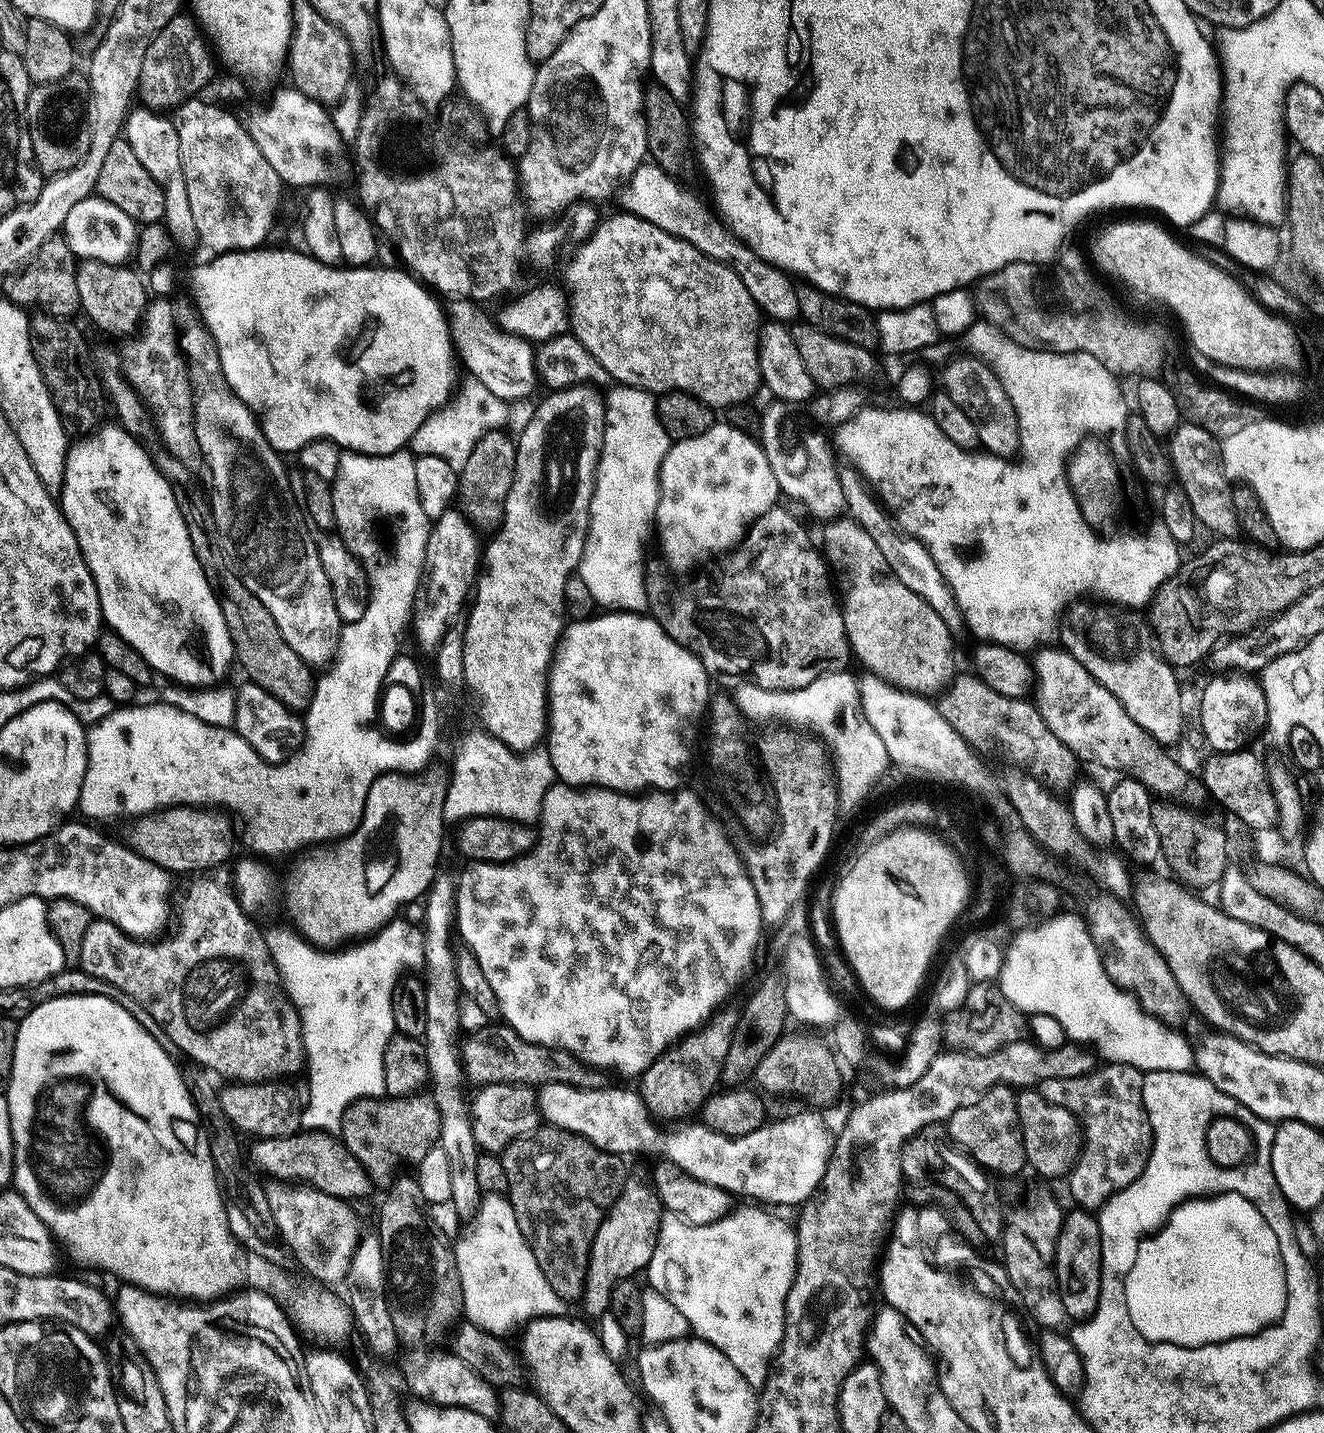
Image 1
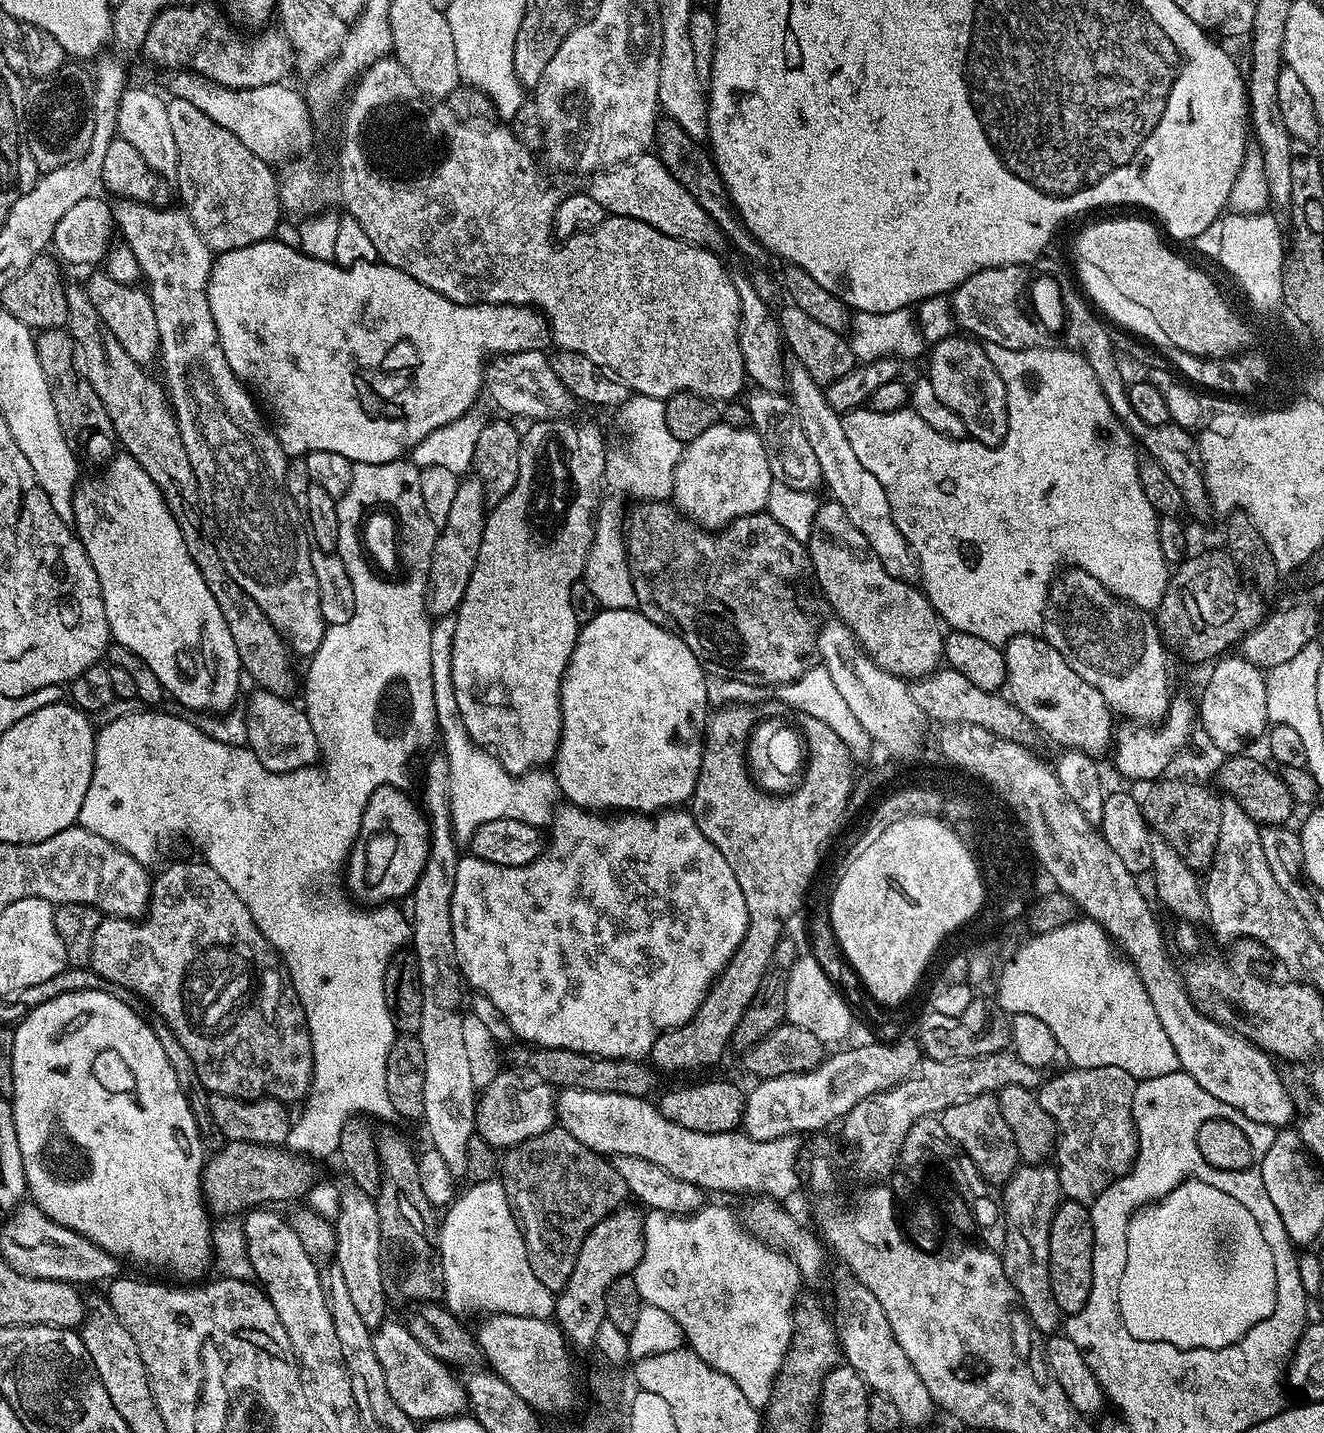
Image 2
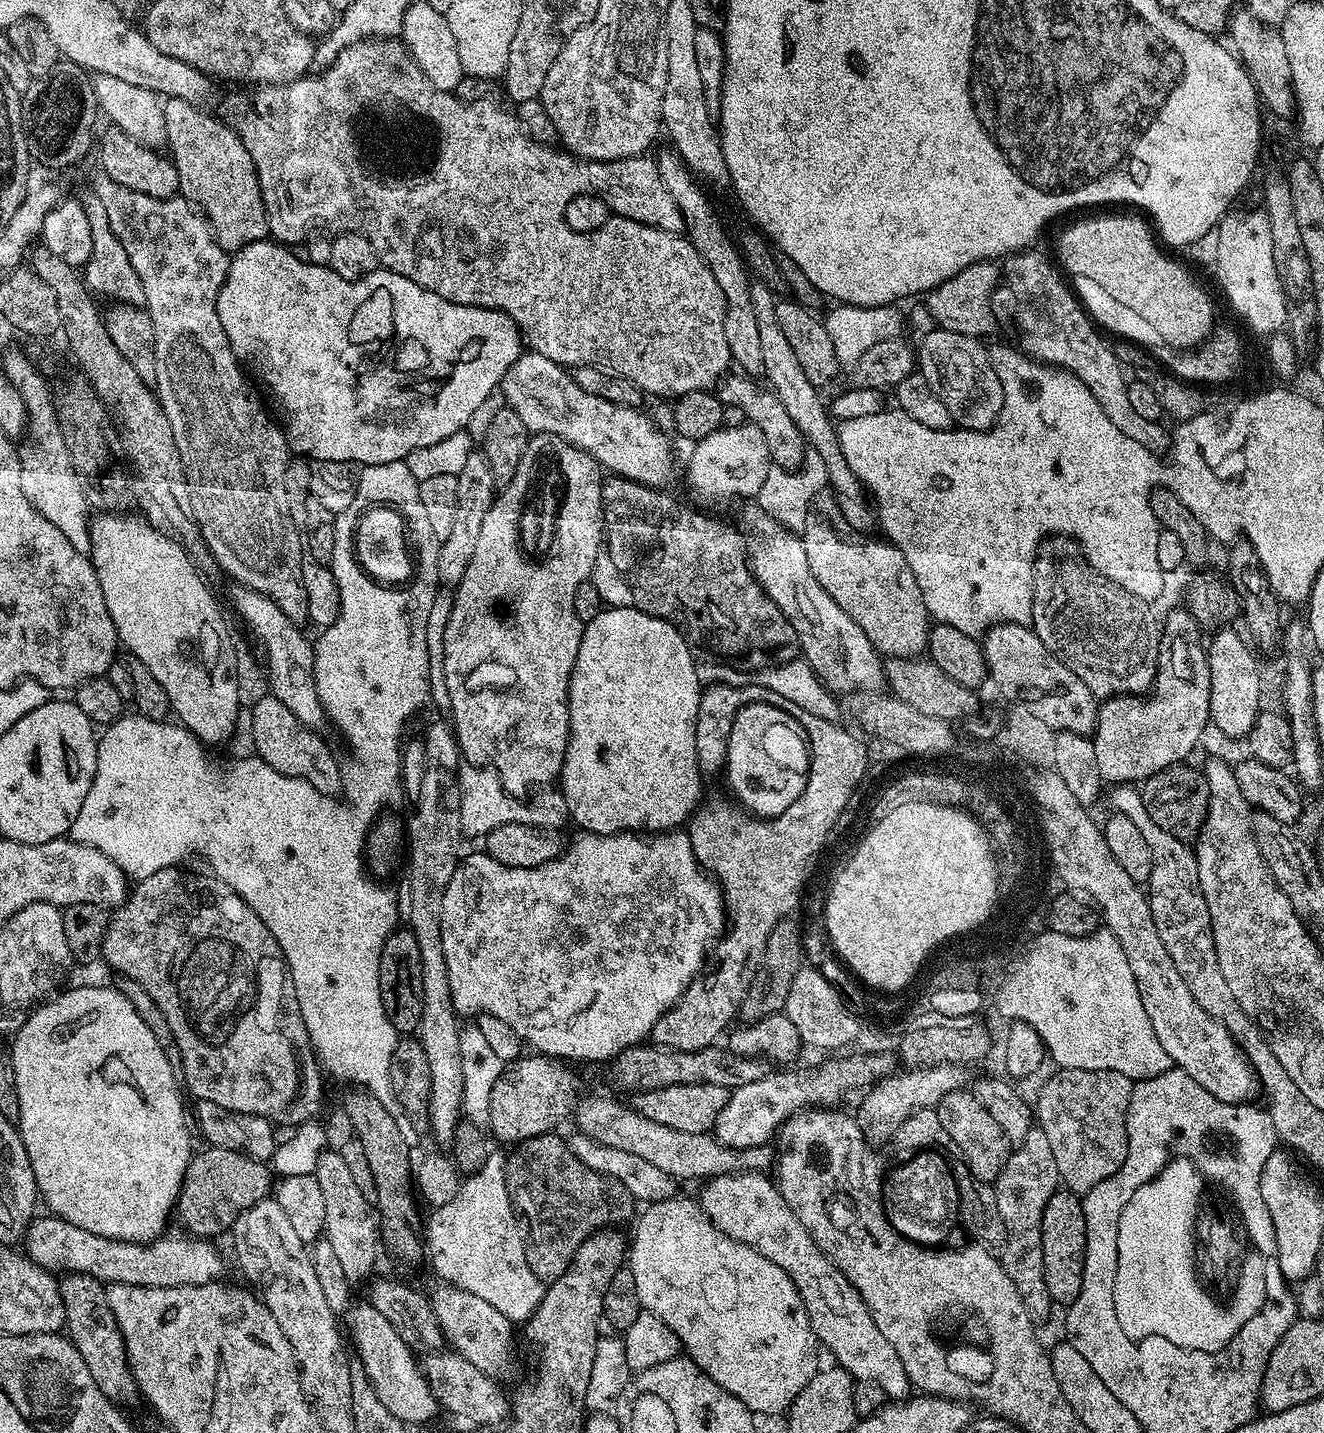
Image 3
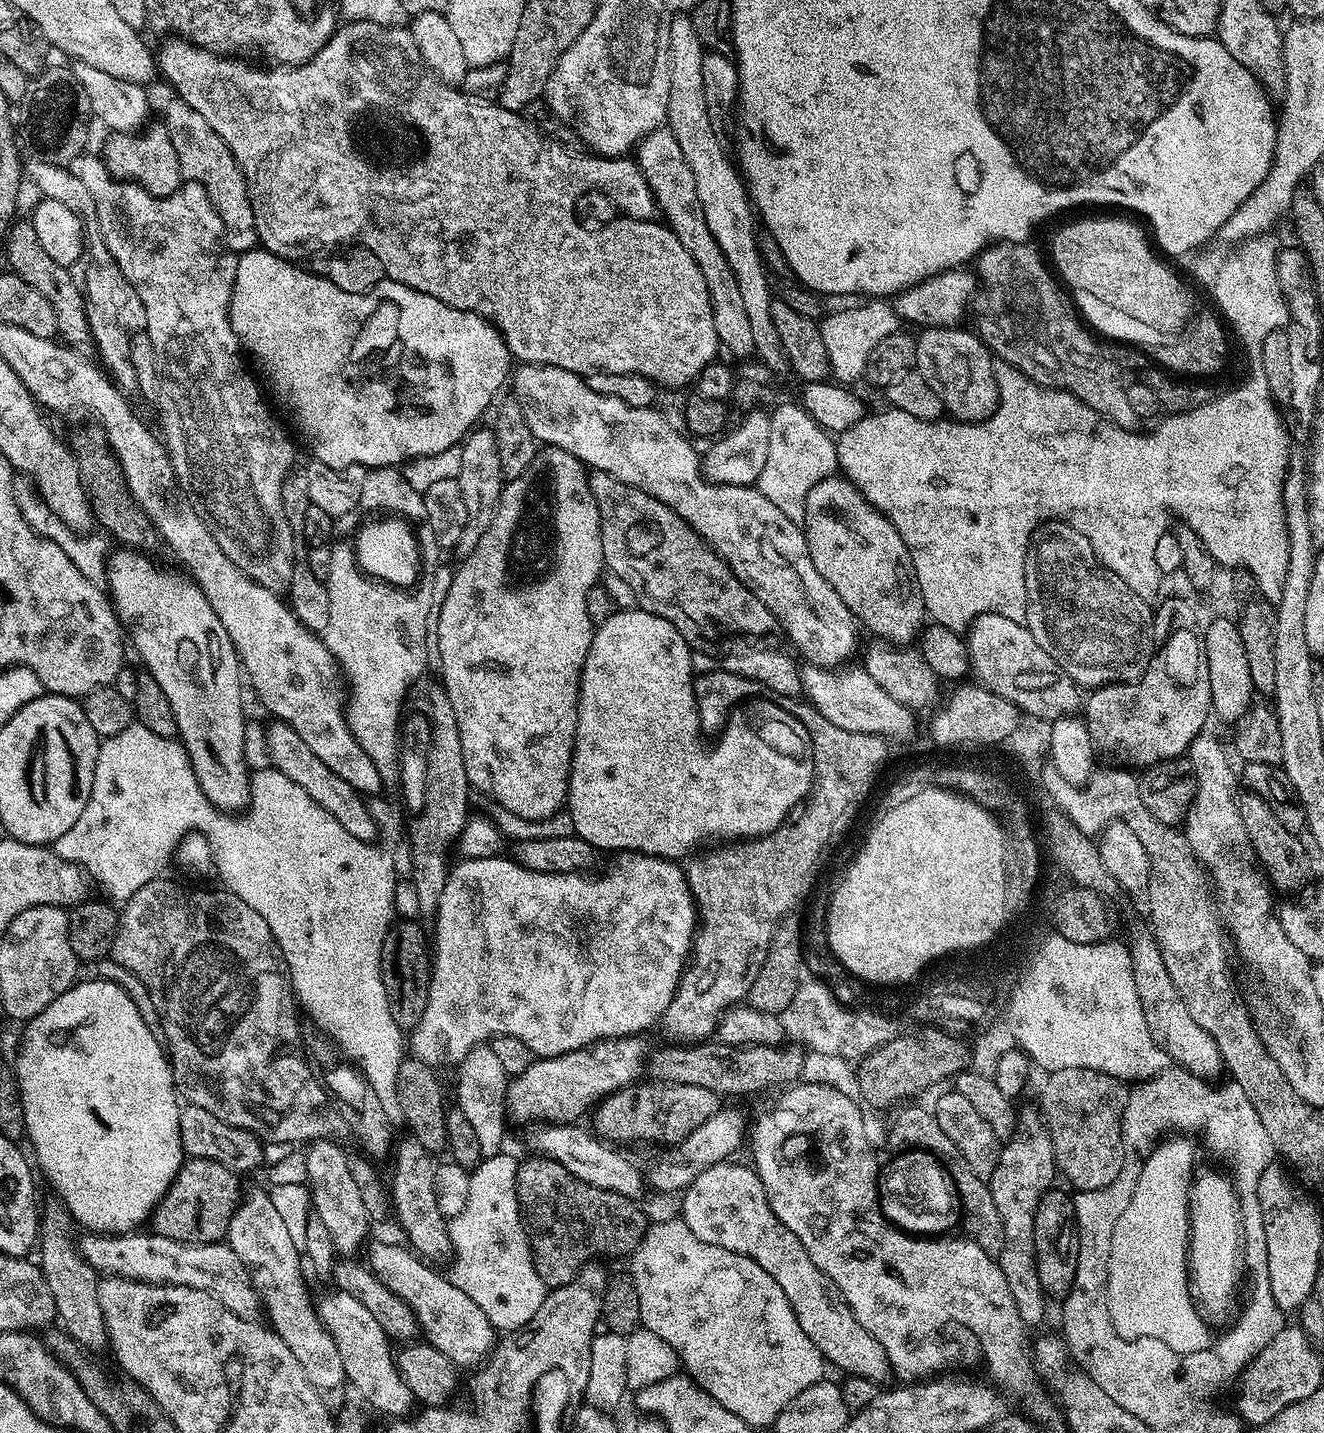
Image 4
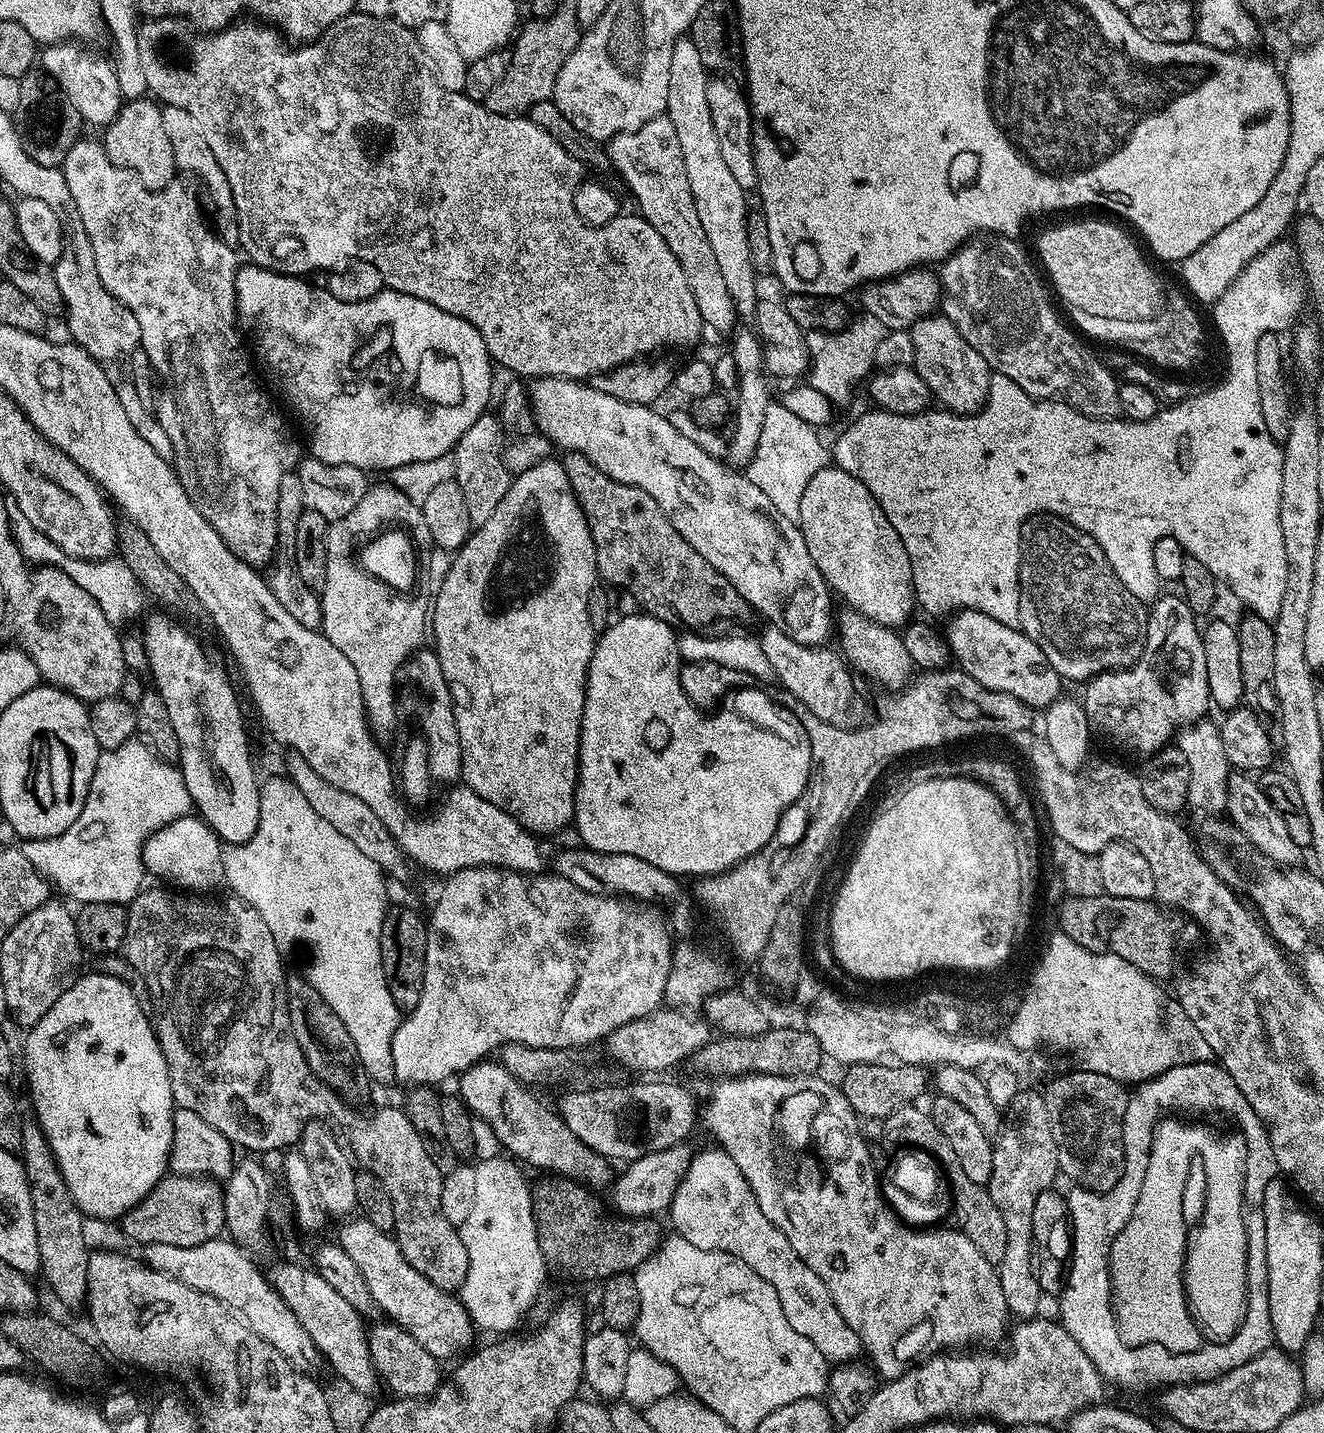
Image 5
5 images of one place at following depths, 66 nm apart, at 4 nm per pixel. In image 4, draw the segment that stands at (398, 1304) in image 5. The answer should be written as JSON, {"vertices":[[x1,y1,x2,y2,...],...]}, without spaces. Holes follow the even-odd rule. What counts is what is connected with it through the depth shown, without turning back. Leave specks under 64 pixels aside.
{"vertices":[[403,1243,371,1244,366,1248,367,1267,381,1282,390,1286,390,1290,410,1306,410,1310,414,1310,423,1339,446,1354,457,1369,475,1369,483,1365,494,1347,494,1329,486,1314,482,1314,478,1302,462,1294,447,1275,439,1276,431,1263,425,1262]]}

